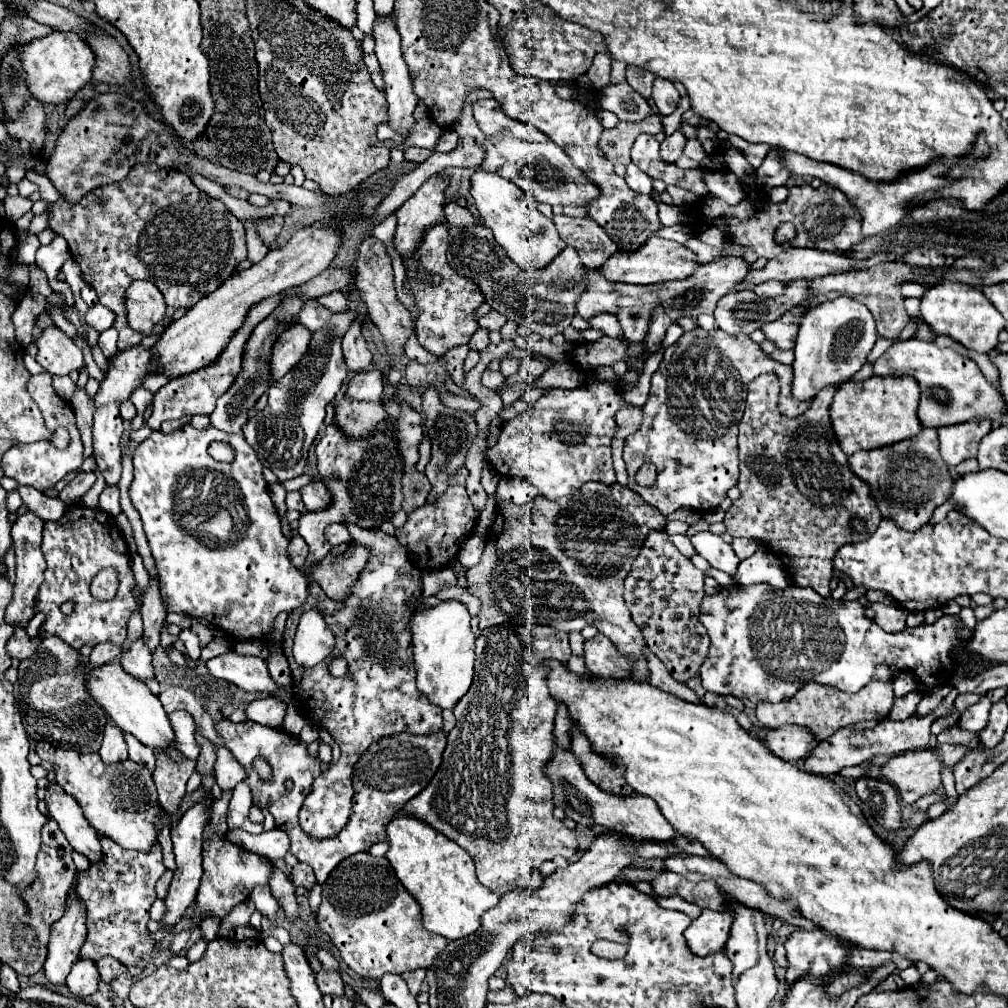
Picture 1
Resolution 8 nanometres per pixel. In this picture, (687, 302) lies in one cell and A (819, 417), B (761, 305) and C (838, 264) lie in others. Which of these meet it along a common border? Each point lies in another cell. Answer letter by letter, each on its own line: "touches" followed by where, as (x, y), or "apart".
A: apart
B: touches (720, 300)
C: touches (741, 280)

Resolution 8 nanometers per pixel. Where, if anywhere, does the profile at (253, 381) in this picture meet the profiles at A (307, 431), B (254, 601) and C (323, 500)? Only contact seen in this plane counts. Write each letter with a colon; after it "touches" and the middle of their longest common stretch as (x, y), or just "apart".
A: touches (243, 424)
B: touches (225, 431)
C: apart

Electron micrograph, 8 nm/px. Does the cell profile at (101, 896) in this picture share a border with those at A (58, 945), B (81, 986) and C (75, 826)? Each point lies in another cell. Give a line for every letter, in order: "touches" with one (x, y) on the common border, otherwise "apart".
A: touches (85, 920)
B: touches (88, 958)
C: touches (101, 851)

